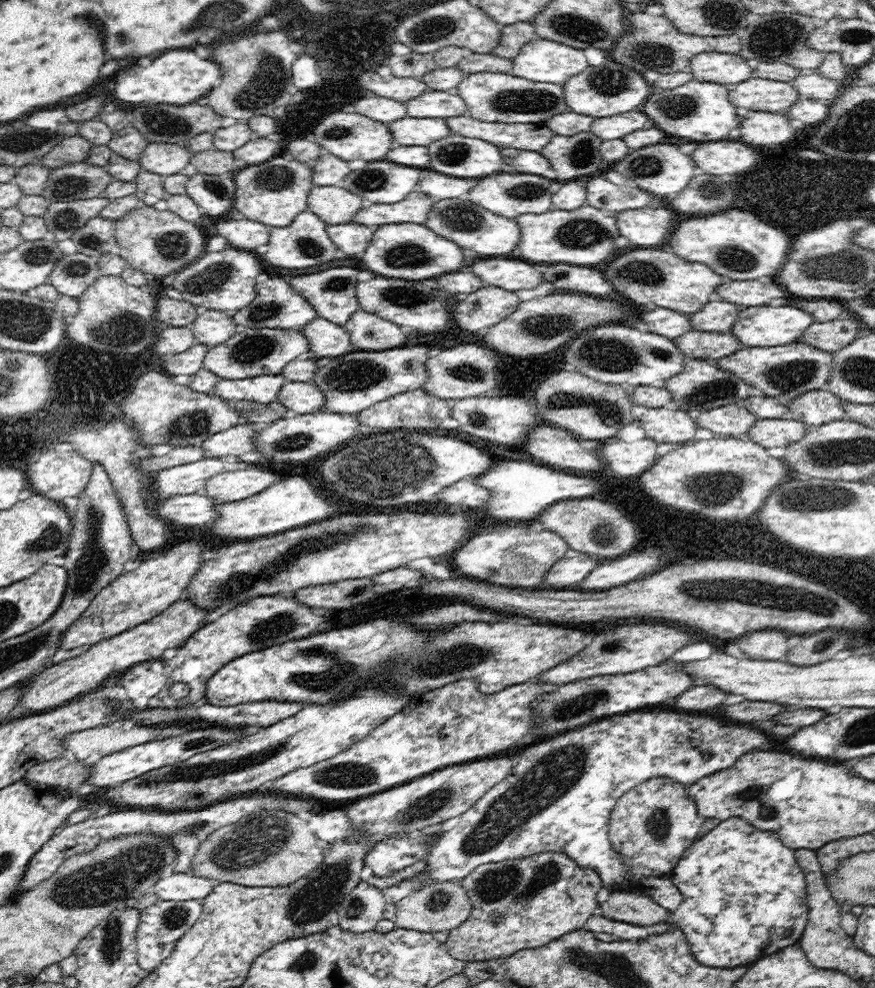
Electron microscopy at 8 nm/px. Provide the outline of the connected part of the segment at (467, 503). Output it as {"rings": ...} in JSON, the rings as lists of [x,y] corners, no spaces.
{"rings":[[[461,480],[446,487],[439,500],[446,504],[458,504],[465,509],[484,506],[490,497],[491,492],[477,481]]]}

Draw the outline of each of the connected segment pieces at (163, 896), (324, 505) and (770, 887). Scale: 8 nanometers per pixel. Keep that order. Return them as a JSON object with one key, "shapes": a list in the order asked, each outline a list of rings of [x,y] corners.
{"shapes":[[[[171,874],[158,881],[154,886],[154,894],[159,900],[182,902],[195,900],[201,902],[212,892],[209,879],[196,877],[193,874]]],[[[302,476],[279,480],[266,488],[264,492],[250,496],[248,500],[219,504],[220,506],[215,506],[215,509],[220,512],[220,518],[210,526],[214,534],[224,536],[224,538],[232,536],[232,538],[248,540],[248,538],[258,538],[260,534],[278,534],[278,532],[286,532],[286,530],[300,528],[300,526],[334,516],[334,510],[328,504],[328,500],[322,498],[314,490],[314,486]]],[[[742,817],[726,818],[700,836],[682,854],[668,878],[682,893],[682,904],[670,915],[672,923],[682,929],[695,959],[706,966],[752,964],[797,942],[807,924],[805,875],[796,862],[795,851],[787,848],[774,831],[760,830]]]]}

